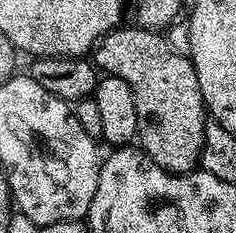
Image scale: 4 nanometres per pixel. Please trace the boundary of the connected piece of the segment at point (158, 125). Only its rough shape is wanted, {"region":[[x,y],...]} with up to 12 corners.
{"region":[[120,26],[93,49],[135,95],[137,144],[193,172],[209,113],[190,55]]}

